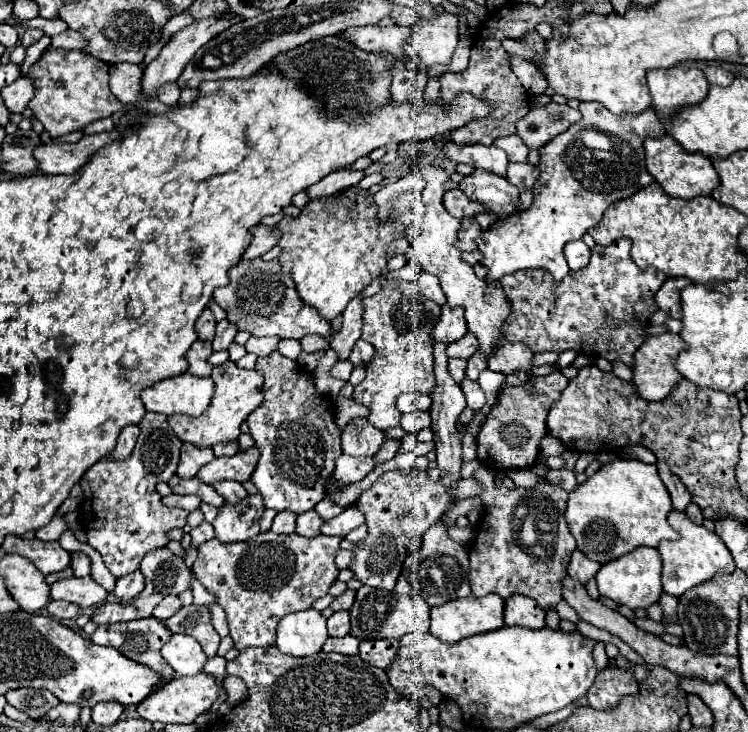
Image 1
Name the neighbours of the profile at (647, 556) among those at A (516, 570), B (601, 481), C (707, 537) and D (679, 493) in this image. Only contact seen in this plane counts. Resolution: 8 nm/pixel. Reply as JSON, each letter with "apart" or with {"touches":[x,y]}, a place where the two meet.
{"A":"apart","B":{"touches":[629,551]},"C":{"touches":[661,569]},"D":"apart"}

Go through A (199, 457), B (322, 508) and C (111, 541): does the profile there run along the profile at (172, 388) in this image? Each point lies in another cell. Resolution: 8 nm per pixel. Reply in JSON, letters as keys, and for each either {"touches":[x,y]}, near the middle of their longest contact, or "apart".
{"A":"apart","B":"apart","C":{"touches":[157,413]}}

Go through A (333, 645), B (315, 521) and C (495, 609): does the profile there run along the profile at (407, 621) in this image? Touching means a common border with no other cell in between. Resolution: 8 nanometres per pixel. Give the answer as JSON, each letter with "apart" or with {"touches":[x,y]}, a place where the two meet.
{"A":{"touches":[354,636]},"B":"apart","C":{"touches":[430,619]}}

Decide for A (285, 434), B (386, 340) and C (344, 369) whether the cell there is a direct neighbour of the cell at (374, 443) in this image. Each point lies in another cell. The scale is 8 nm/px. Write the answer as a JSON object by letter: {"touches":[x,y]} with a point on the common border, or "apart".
{"A":{"touches":[340,442]},"B":{"touches":[374,425]},"C":"apart"}

